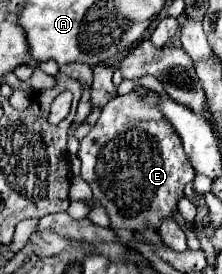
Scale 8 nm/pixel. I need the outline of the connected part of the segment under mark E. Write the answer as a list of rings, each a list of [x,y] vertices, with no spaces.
[[[134,94],[116,96],[110,100],[88,136],[80,140],[78,158],[82,160],[80,176],[90,184],[94,198],[106,208],[112,228],[136,232],[144,226],[158,228],[158,224],[172,216],[178,200],[184,196],[184,186],[194,180],[194,168],[182,150],[182,142],[166,118],[152,102],[134,102]]]

